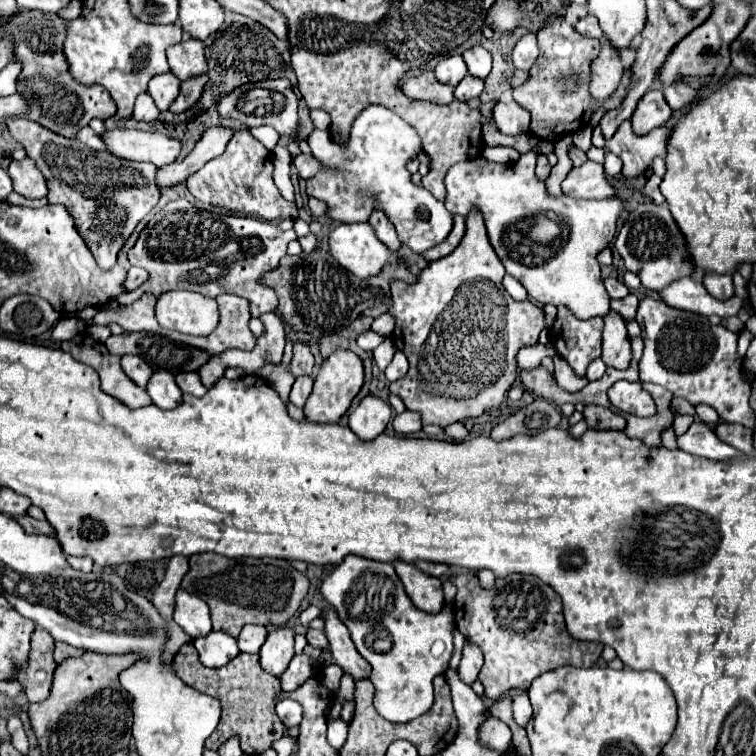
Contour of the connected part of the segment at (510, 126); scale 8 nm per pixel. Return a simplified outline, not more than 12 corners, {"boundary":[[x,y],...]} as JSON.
{"boundary":[[497,101],[493,123],[505,135],[529,133],[529,111]]}

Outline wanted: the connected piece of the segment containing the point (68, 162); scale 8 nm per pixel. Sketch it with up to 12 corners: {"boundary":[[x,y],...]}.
{"boundary":[[7,119],[99,267],[161,197],[153,163]]}

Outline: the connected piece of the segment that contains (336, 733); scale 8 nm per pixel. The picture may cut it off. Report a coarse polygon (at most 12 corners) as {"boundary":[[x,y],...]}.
{"boundary":[[341,719],[327,724],[327,741],[341,749],[347,739],[347,723]]}

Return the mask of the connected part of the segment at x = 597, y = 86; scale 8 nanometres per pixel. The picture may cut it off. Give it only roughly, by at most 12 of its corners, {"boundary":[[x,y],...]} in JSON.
{"boundary":[[607,39],[591,67],[591,97],[605,101],[635,60]]}

